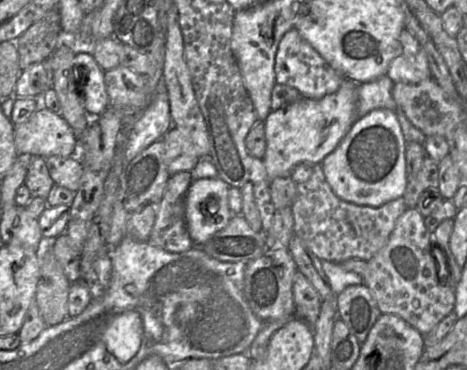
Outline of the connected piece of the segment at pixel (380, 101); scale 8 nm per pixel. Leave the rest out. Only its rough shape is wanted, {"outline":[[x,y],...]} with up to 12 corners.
{"outline":[[387,75],[359,84],[357,117],[397,110]]}

